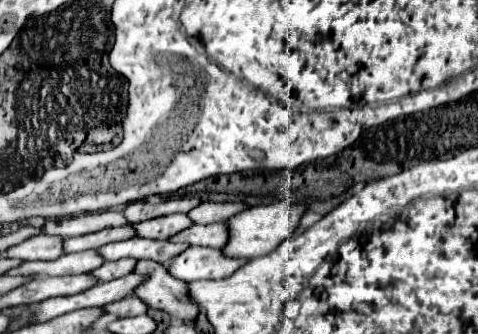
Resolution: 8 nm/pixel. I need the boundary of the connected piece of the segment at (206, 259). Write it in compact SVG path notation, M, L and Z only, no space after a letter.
M190 246L182 254L178 254L170 266L168 272L184 282L194 280L220 280L234 274L238 268L242 268L248 260L244 258L230 258L222 250L214 248L202 248L202 246Z

